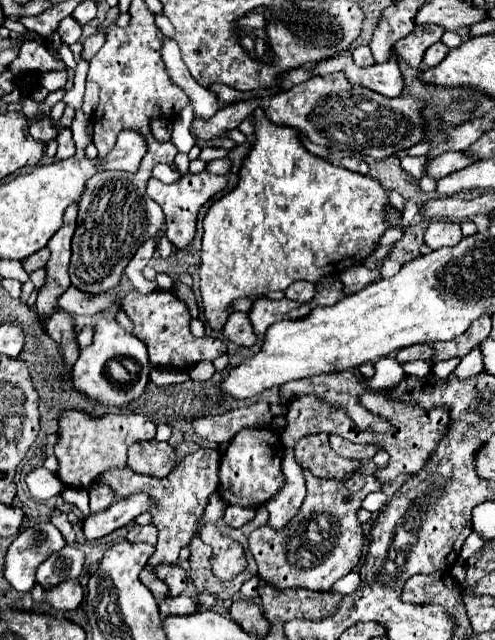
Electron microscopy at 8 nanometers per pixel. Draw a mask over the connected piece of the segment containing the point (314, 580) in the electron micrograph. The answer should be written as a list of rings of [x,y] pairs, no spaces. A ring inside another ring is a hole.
[[[305,472],[305,480],[307,496],[299,514],[279,532],[269,524],[255,530],[249,536],[249,550],[259,564],[259,574],[263,574],[265,584],[277,590],[305,588],[327,592],[359,562],[365,536],[357,520],[357,510],[367,494],[381,490],[381,484],[363,472],[353,472],[343,480],[323,480]],[[291,562],[301,562],[301,568]]]

